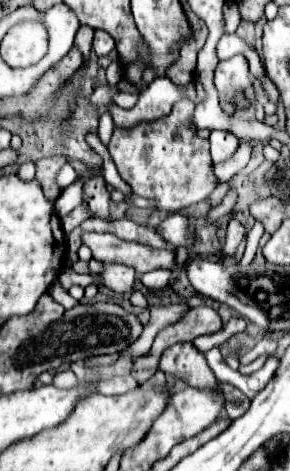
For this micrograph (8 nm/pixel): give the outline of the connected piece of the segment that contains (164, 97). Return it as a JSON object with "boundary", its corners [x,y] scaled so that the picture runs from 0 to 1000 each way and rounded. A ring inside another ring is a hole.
{"boundary":[[[534,166],[514,187],[479,200],[479,217],[466,221],[466,229],[424,234],[410,225],[383,225],[376,238],[403,268],[445,272],[486,255],[541,255],[548,246],[576,246],[610,212],[652,208],[672,221],[693,221],[707,204],[707,187],[686,174],[659,174],[617,187],[576,166]]]}

